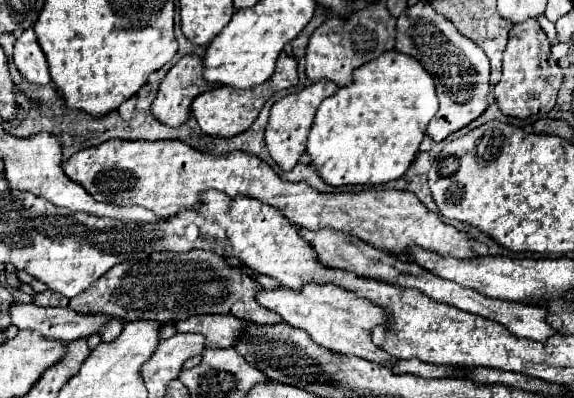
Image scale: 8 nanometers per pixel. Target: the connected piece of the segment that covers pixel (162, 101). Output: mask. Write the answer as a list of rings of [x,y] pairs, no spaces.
[[[183,56],[163,78],[155,102],[151,104],[151,114],[167,124],[181,126],[191,116],[191,102],[219,84],[211,84],[203,78],[201,58]]]

